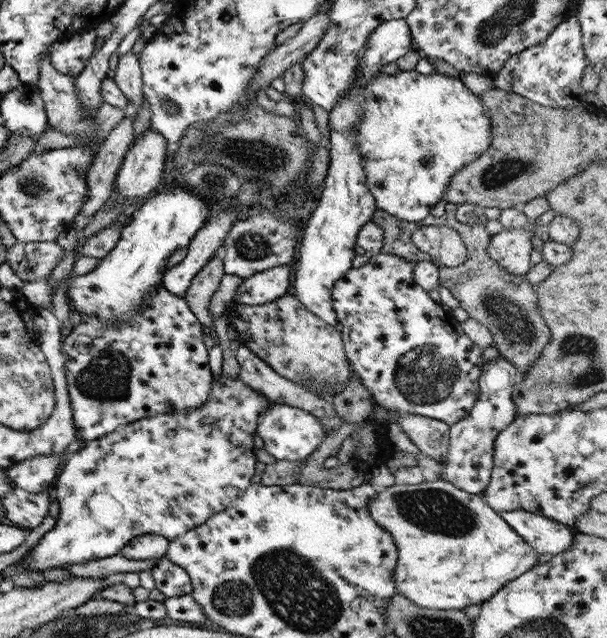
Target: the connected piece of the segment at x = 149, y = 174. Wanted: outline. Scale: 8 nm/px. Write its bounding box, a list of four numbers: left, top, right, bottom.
[112,126,169,199]

